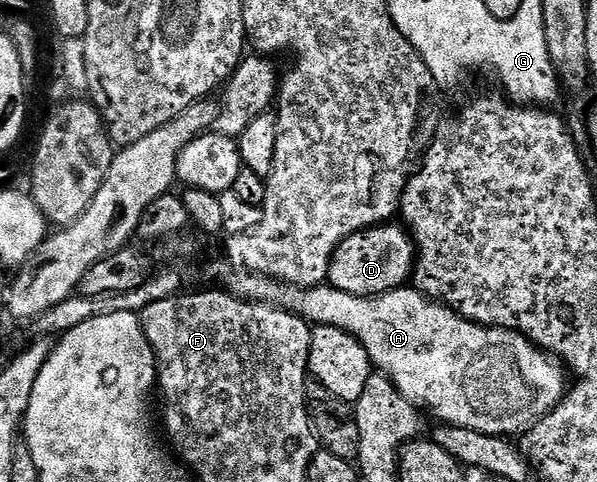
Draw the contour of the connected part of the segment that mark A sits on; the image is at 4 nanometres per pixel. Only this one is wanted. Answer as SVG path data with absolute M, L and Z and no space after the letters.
M253 273L241 277L243 279L236 288L239 296L260 303L273 303L299 315L311 325L344 329L356 337L356 341L364 345L371 364L394 382L399 393L413 407L430 407L438 421L451 427L476 429L476 433L489 435L518 437L536 426L557 403L561 403L568 390L567 372L563 364L554 356L547 355L527 335L503 327L482 327L479 323L468 321L446 304L429 299L413 285L397 287L383 295L356 297L329 285L307 289L286 286Z

